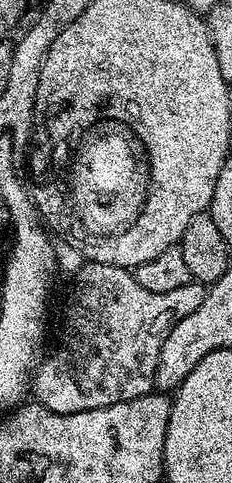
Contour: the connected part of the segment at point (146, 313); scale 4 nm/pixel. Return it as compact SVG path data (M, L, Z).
M85 261L74 278L80 283L64 306L56 351L37 365L30 379L31 397L36 397L33 399L50 412L73 414L94 408L110 408L110 404L122 404L126 400L153 393L158 352L162 352L162 344L170 328L202 304L205 283L193 280L182 288L174 288L174 292L149 292L136 282L131 269L90 261Z

